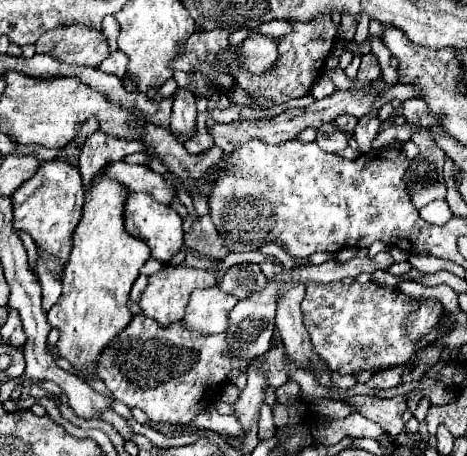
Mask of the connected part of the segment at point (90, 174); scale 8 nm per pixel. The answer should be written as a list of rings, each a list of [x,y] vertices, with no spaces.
[[[94,131],[86,137],[86,143],[82,147],[80,155],[80,175],[84,183],[90,183],[104,165],[112,161],[120,161],[130,153],[144,151],[146,147],[140,141],[126,143],[124,139],[112,139],[112,135],[102,135],[102,131]]]

